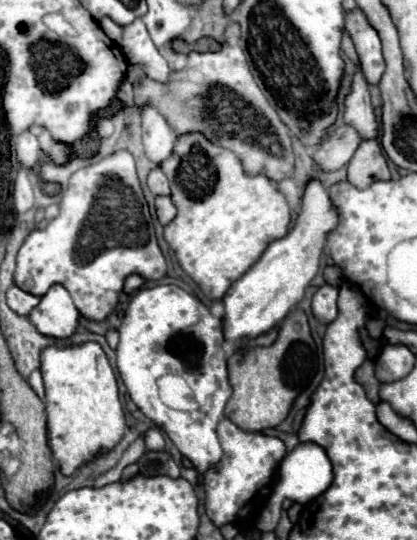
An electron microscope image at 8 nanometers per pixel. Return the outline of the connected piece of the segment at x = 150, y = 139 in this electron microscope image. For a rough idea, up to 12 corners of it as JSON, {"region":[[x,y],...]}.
{"region":[[156,108],[142,112],[144,152],[154,164],[170,158],[176,136]]}

